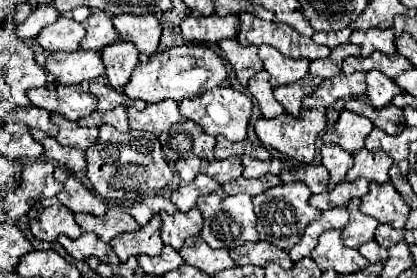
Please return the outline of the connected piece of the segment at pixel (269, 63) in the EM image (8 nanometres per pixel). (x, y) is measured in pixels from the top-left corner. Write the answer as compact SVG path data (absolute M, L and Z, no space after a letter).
M262 44L260 46L260 58L264 62L264 70L270 74L270 84L274 88L284 86L284 84L292 84L292 82L296 82L308 74L310 60L288 58L282 52L278 52L274 46Z

